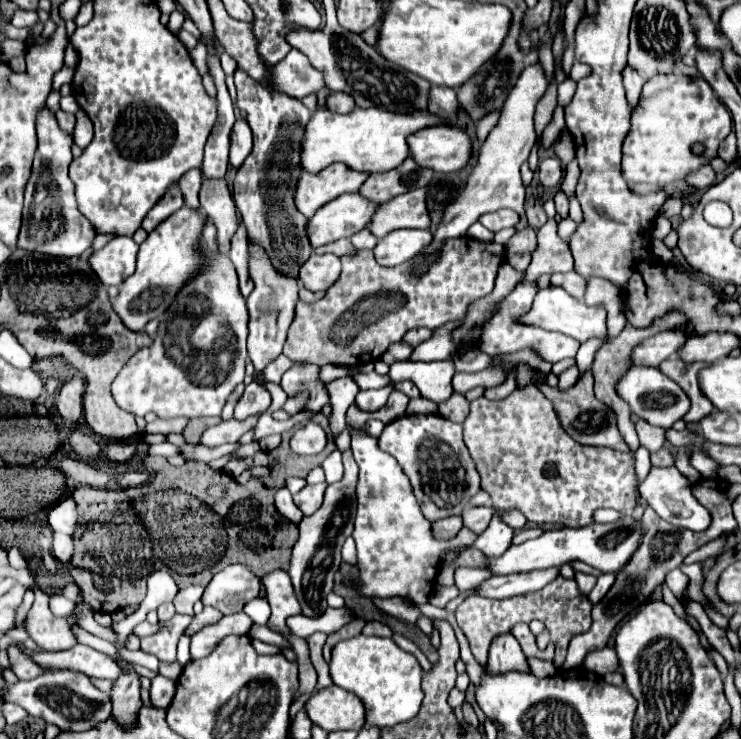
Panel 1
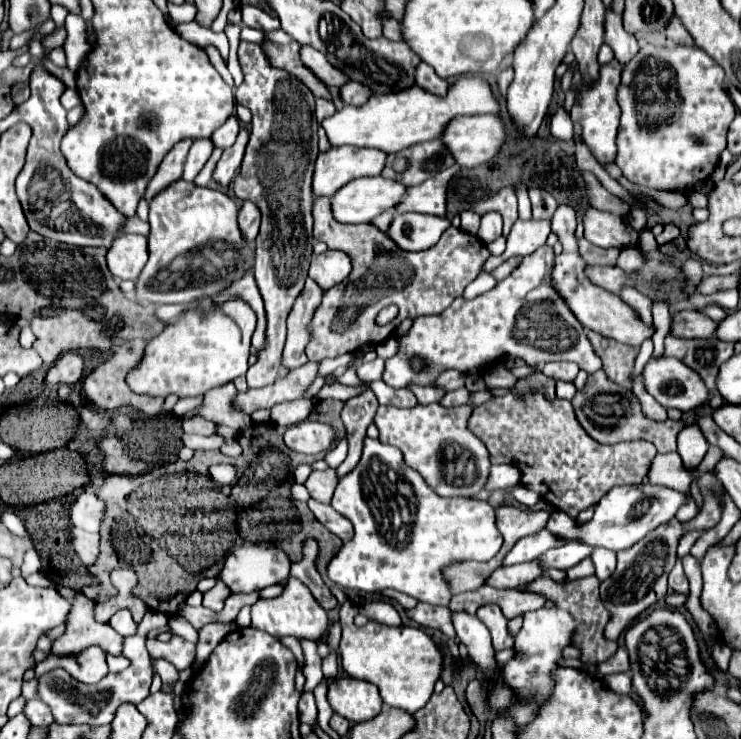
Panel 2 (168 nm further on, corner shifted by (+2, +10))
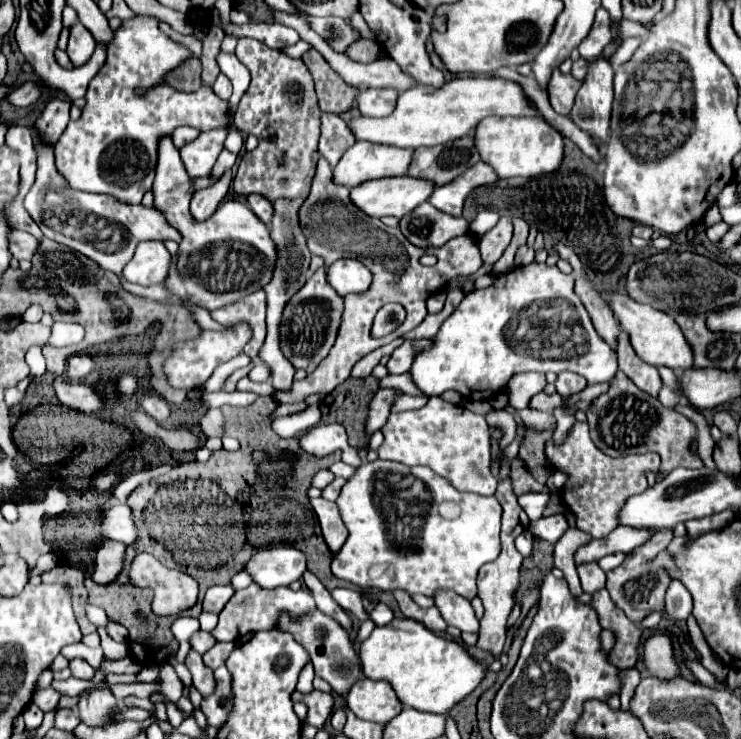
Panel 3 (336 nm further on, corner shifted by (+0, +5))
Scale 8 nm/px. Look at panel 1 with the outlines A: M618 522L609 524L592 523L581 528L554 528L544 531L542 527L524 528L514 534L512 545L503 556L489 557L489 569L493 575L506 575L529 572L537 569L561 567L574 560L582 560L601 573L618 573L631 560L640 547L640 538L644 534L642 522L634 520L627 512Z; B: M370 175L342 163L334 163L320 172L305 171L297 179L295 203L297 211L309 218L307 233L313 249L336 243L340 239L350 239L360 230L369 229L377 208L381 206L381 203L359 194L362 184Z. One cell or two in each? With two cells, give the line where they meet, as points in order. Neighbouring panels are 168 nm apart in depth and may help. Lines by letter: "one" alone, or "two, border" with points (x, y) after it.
A: two, border (544, 532), (536, 537), (512, 545)
B: two, border (358, 192), (346, 192), (338, 195), (322, 205), (309, 219)

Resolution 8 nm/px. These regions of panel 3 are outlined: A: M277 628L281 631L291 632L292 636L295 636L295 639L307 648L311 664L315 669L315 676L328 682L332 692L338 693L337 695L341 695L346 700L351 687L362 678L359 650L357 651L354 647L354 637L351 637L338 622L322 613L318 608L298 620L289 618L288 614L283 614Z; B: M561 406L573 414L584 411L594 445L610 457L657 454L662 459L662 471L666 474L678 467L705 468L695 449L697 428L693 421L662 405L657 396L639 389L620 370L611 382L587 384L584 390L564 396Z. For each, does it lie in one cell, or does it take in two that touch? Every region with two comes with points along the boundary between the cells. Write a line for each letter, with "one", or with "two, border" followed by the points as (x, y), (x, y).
A: one
B: two, border (611, 382), (607, 390), (590, 404), (586, 409), (586, 413)

